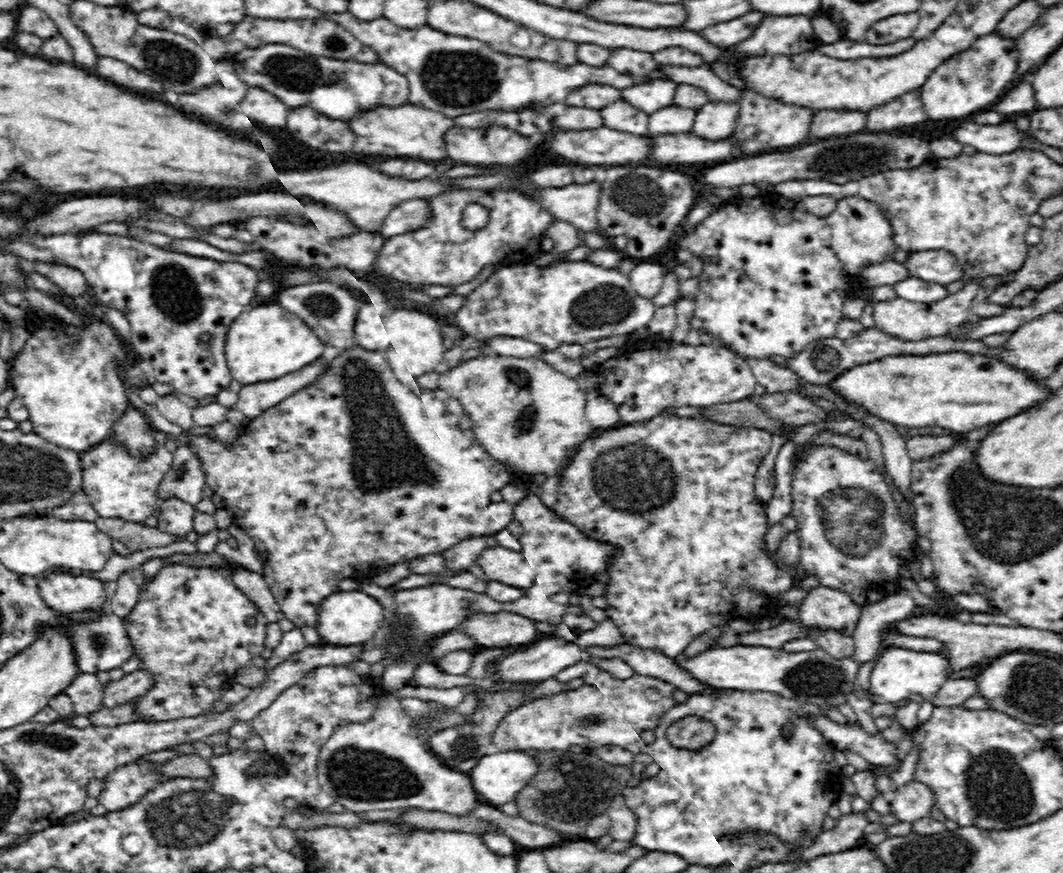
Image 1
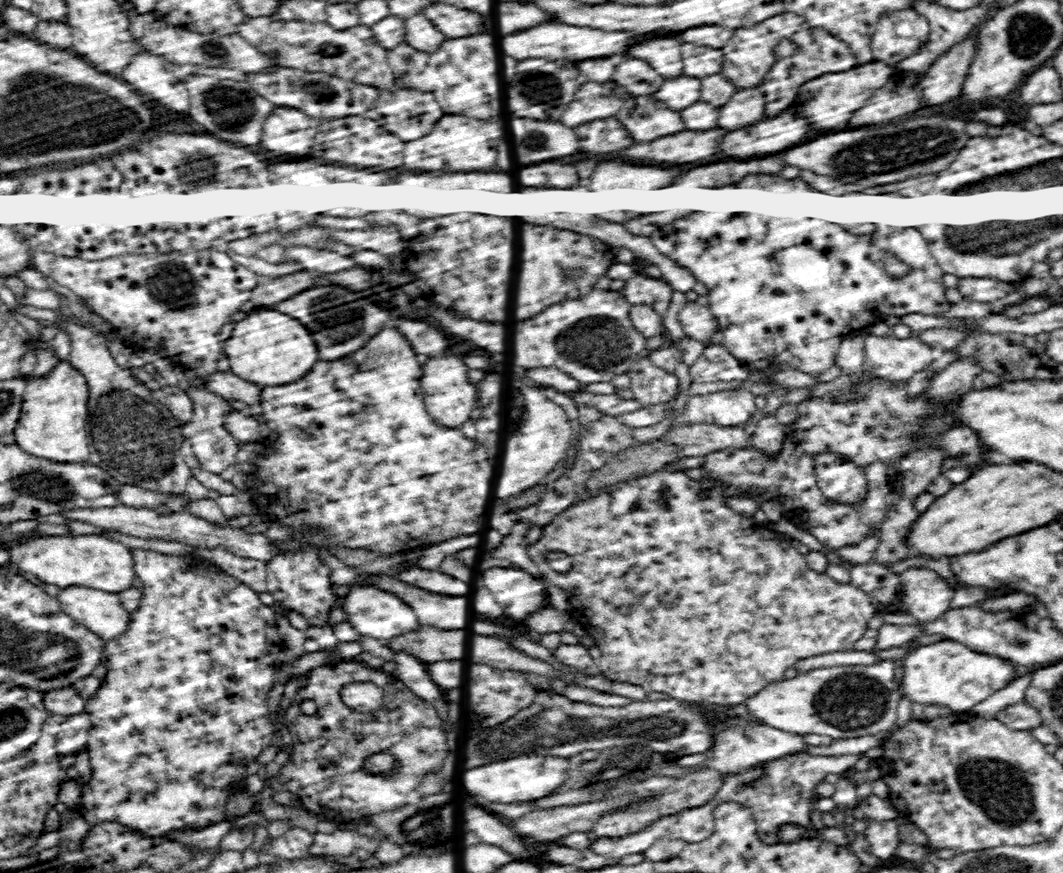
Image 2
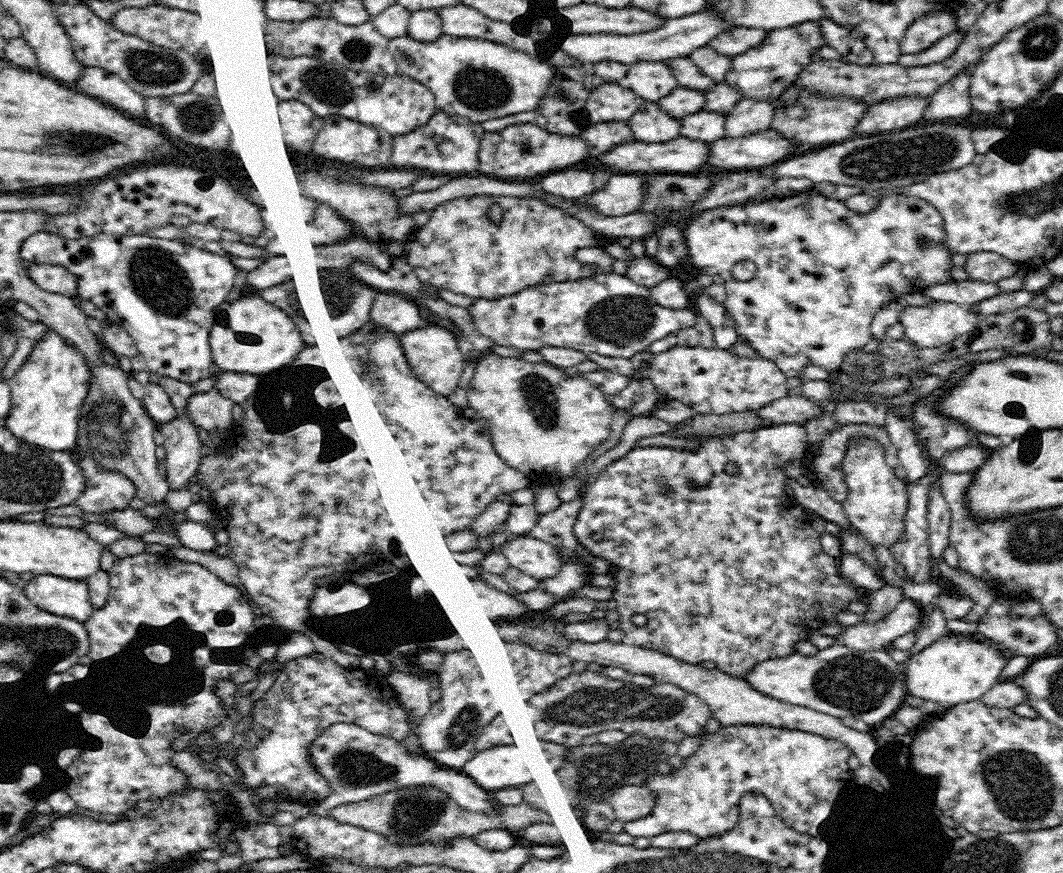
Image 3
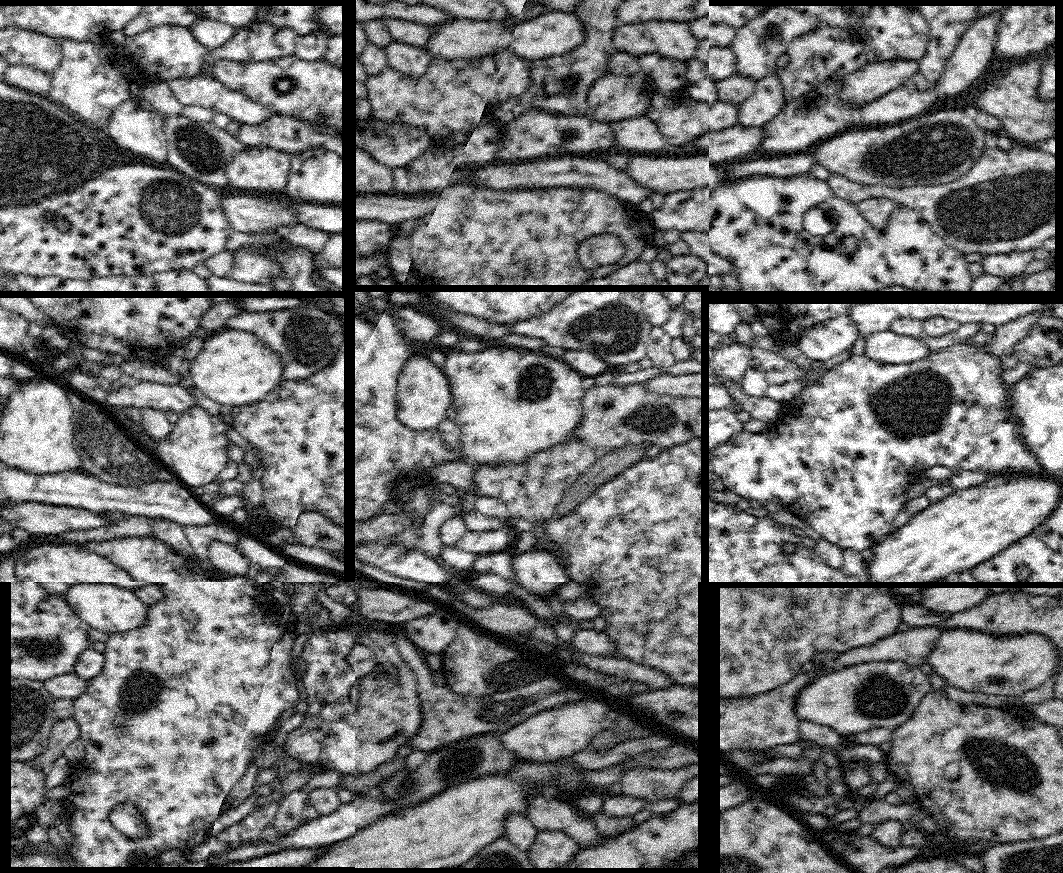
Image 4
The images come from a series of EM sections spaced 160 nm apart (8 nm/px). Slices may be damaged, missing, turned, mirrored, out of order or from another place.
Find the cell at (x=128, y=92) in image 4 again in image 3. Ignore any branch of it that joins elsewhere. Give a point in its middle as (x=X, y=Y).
(x=56, y=54)

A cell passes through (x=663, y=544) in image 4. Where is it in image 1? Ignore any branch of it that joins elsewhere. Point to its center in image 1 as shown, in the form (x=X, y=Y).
(x=675, y=496)

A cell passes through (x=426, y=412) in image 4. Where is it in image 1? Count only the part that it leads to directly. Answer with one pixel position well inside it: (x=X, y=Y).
(x=414, y=342)

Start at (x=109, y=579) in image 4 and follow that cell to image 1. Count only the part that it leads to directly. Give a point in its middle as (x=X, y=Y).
(x=30, y=545)

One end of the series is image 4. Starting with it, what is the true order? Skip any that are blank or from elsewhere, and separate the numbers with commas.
4, 2, 3, 1

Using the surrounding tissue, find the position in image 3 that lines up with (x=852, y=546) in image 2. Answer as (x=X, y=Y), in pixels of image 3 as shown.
(x=874, y=529)

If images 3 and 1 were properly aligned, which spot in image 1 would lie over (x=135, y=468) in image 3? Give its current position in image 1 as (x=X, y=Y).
(x=155, y=475)

